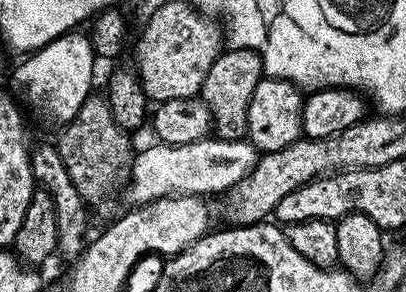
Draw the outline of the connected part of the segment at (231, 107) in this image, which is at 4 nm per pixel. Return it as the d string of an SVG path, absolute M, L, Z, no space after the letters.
M224 48L213 63L213 67L209 67L209 75L205 75L205 83L199 89L199 96L203 98L205 107L209 107L211 112L214 136L226 141L241 141L246 138L249 99L253 99L253 91L264 76L263 60L257 51Z

